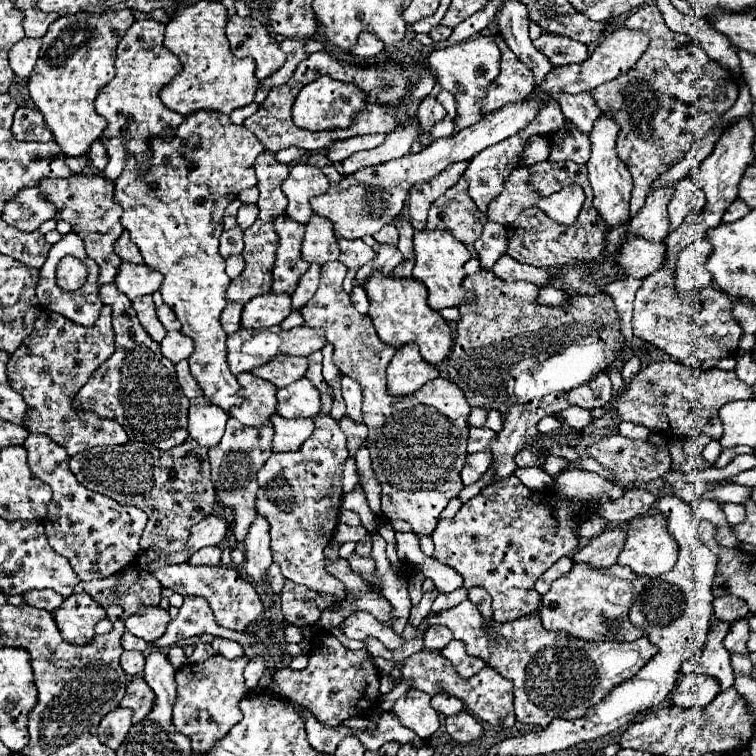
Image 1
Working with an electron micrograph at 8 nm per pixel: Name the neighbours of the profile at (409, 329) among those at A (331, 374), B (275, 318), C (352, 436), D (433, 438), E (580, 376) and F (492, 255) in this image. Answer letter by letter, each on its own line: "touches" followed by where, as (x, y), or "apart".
A: apart
B: apart
C: apart
D: touches (378, 334)
E: touches (449, 352)
F: apart

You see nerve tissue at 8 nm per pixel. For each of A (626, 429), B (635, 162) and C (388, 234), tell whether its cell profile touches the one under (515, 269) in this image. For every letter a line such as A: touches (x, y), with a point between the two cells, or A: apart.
A: apart
B: apart
C: apart

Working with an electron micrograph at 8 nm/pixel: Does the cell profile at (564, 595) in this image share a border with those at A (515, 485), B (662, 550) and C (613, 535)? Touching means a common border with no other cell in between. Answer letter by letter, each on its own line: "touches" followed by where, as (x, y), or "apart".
A: touches (539, 604)
B: touches (632, 570)
C: touches (592, 567)

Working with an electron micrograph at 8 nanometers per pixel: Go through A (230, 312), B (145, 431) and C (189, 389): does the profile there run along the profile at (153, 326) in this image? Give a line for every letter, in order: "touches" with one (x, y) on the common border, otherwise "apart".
A: apart
B: touches (142, 325)
C: apart

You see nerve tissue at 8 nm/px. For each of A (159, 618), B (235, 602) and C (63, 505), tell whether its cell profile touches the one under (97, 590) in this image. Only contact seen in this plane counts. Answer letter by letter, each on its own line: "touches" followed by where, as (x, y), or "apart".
A: touches (139, 608)
B: touches (157, 579)
C: touches (99, 577)

